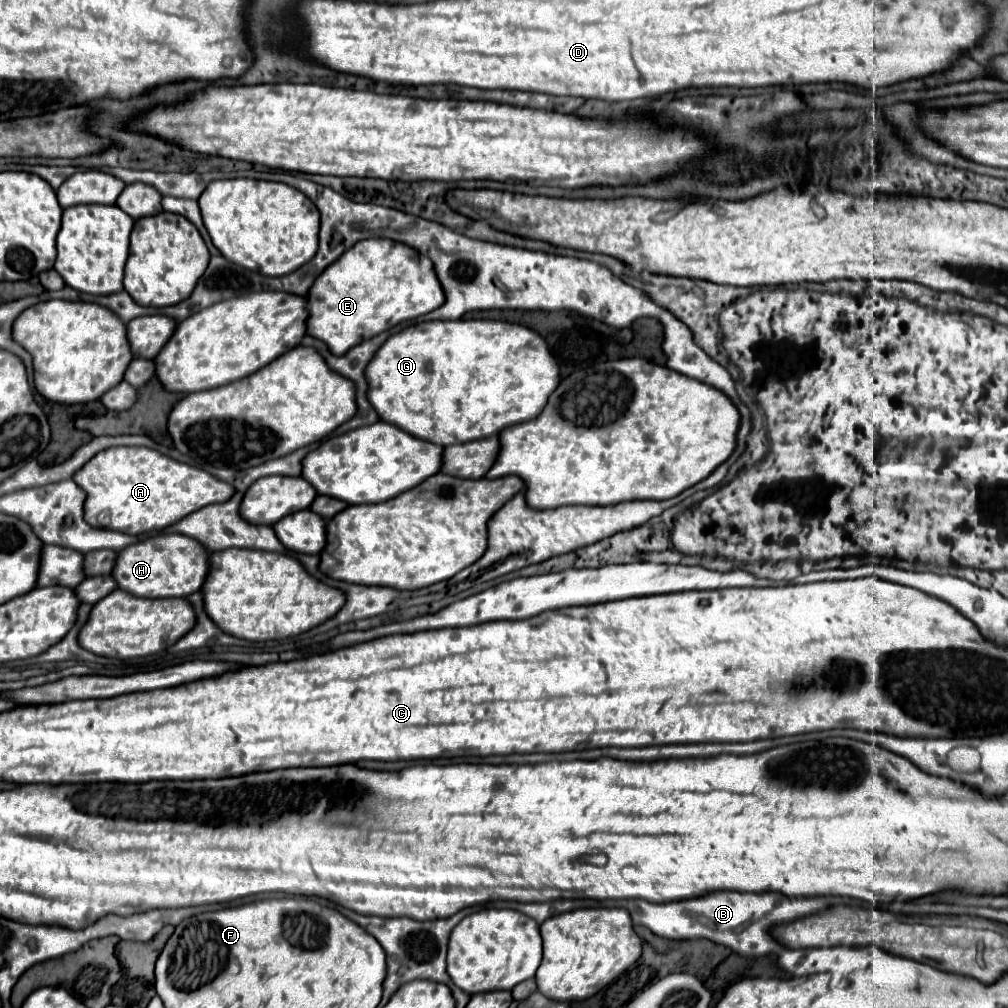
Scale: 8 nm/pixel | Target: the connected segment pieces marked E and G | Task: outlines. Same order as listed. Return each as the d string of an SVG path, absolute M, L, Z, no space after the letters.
M389 239L359 241L331 263L309 289L307 335L327 343L333 355L343 355L355 343L437 309L443 299L433 263L425 255Z
M485 319L423 321L405 327L383 343L365 367L365 379L369 379L369 403L373 403L381 421L447 447L457 441L467 443L469 439L497 435L503 427L535 419L559 385L559 367L547 343L523 325Z

